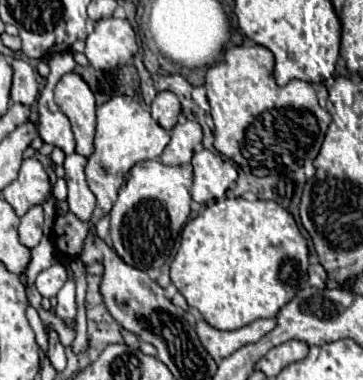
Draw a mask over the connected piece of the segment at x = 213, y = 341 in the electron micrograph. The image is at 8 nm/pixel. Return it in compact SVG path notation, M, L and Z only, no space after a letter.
M198 320L196 324L196 332L202 340L202 346L208 350L208 354L214 360L220 358L228 358L230 354L234 354L238 348L246 346L246 344L254 344L260 338L264 338L268 332L272 332L276 328L276 320L256 320L244 328L232 330L232 332L222 332L212 328L208 322Z

